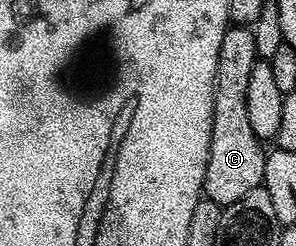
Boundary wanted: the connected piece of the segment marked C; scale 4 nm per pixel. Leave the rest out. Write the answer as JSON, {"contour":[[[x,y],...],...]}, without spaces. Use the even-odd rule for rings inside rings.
{"contour":[[[233,24],[222,35],[222,47],[218,51],[212,134],[203,191],[203,196],[222,207],[238,203],[242,195],[261,188],[264,183],[266,149],[250,128],[250,118],[246,112],[246,85],[250,83],[250,71],[254,71],[257,60],[253,30],[246,25]]]}

